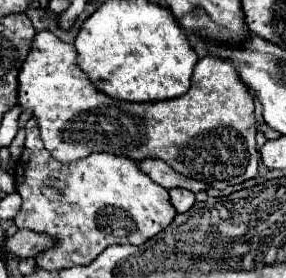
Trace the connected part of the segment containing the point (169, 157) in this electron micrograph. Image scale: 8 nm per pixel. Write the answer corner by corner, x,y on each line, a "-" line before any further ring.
41,31
33,39
33,47
19,73
19,105
27,111
33,111
41,127
41,139
45,149
57,161
79,161
89,153
113,153
117,157
127,157
131,161
143,159
161,159
171,169
181,175
209,183
213,189
225,189
229,185
239,185
247,179
253,179
259,169
259,151
255,147
257,123
255,123
255,97
249,87
241,81
237,69
229,59
207,55
197,61
191,77
191,89
169,101
153,103
129,103
115,101
101,93
85,71
77,65
75,45
63,43
49,31

